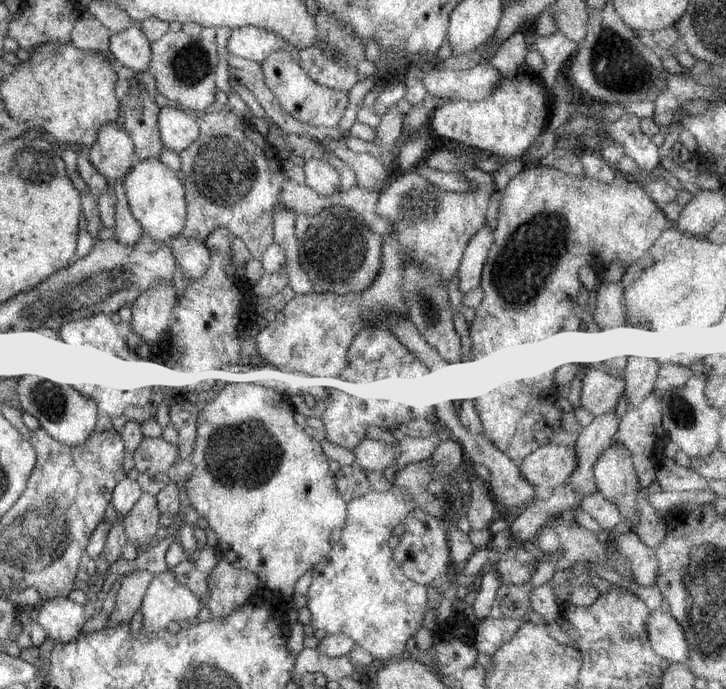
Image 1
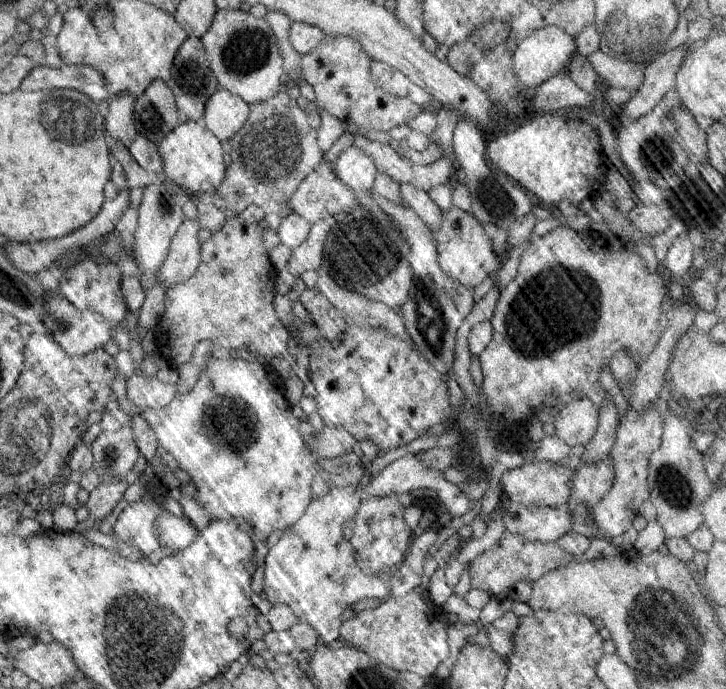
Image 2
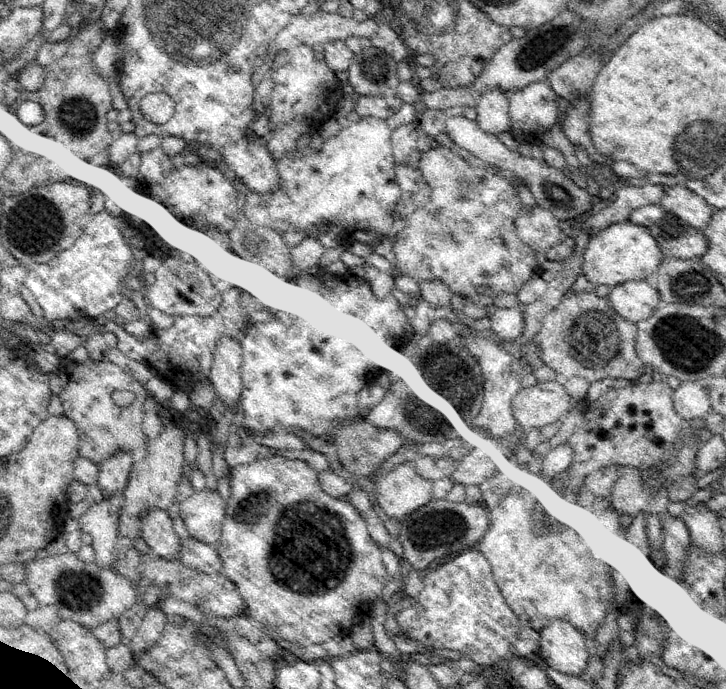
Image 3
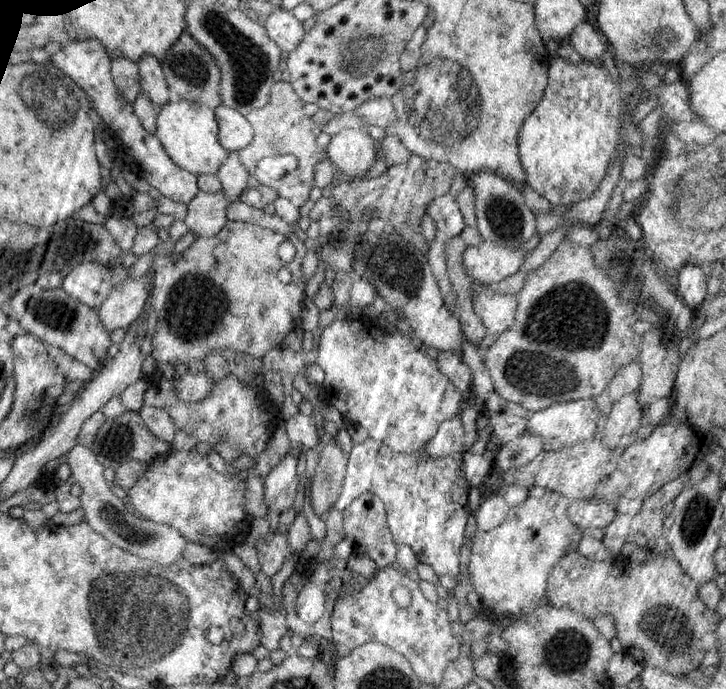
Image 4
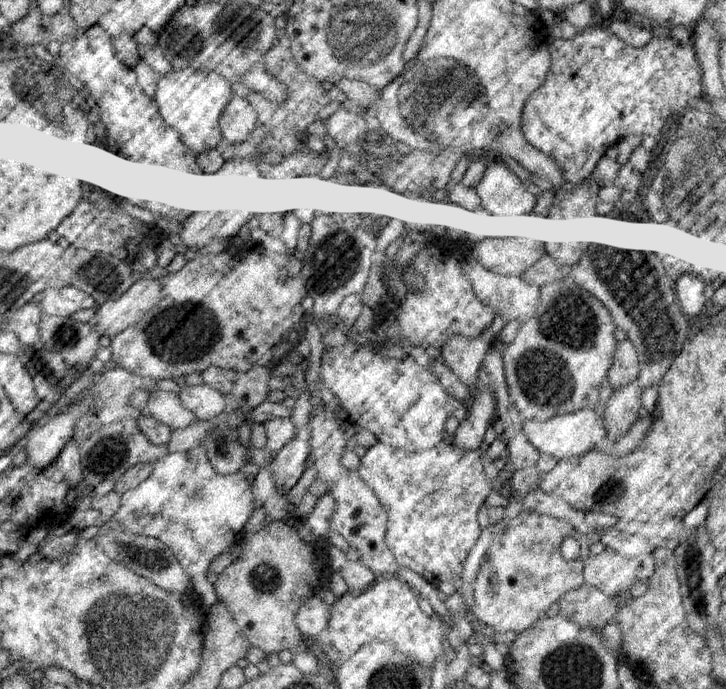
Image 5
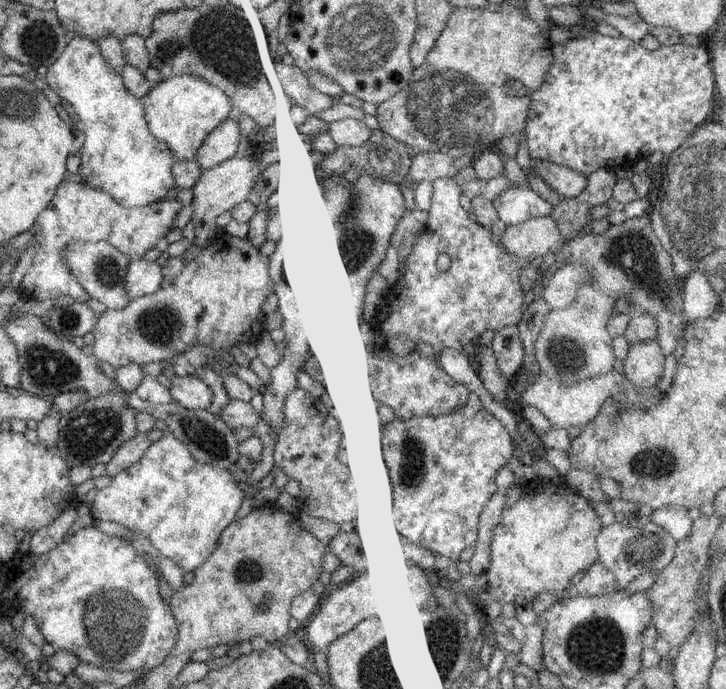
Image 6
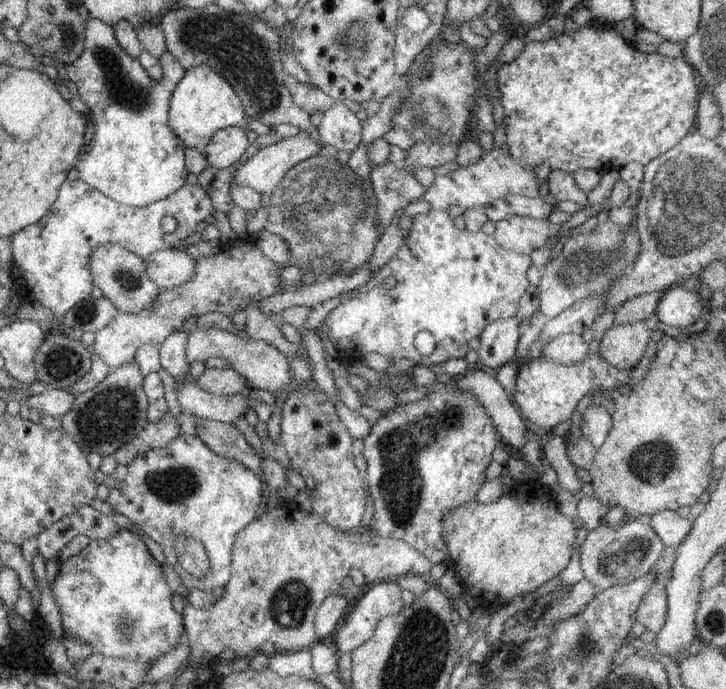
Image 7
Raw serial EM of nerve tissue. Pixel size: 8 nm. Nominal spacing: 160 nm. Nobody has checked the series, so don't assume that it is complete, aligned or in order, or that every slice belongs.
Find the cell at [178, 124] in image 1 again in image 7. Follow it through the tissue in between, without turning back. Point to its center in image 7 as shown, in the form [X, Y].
[226, 148]

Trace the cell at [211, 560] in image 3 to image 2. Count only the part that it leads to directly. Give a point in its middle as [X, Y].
[605, 437]

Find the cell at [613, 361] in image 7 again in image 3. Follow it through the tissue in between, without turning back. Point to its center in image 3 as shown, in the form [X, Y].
[155, 527]

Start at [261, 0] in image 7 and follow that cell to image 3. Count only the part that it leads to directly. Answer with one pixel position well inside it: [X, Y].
[691, 401]

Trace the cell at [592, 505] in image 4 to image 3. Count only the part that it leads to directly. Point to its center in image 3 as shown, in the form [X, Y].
[112, 475]

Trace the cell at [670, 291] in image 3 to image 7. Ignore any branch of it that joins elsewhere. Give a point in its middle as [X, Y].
[247, 52]

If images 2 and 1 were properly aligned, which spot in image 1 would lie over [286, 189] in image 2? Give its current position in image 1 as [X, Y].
[255, 201]

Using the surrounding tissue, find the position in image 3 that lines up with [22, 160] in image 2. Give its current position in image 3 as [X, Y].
[674, 97]

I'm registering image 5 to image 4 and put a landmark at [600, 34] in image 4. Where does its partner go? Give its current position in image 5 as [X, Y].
[604, 13]

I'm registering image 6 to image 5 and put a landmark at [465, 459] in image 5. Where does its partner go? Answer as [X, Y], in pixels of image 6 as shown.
[482, 436]

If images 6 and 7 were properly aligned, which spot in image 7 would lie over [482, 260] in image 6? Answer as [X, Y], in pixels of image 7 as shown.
[475, 260]

